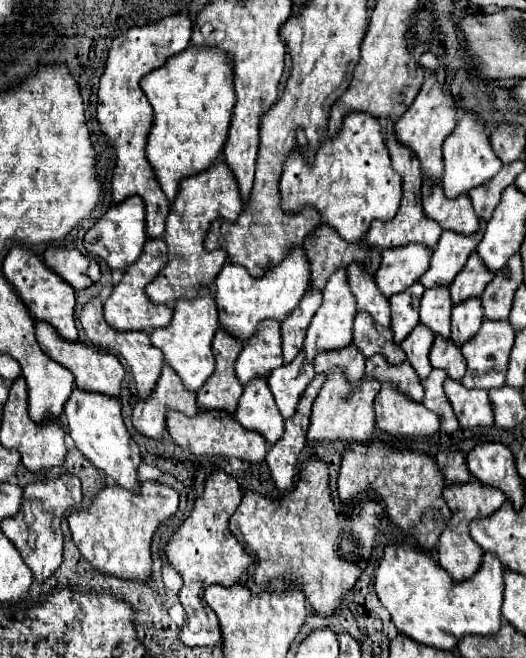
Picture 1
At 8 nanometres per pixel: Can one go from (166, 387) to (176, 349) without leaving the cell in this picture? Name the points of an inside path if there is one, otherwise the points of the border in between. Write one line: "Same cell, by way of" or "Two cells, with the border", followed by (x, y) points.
Two cells, with the border (165, 362), (168, 365), (170, 365), (170, 367), (174, 369), (176, 373), (178, 373), (186, 389), (189, 389), (191, 392), (196, 392)

